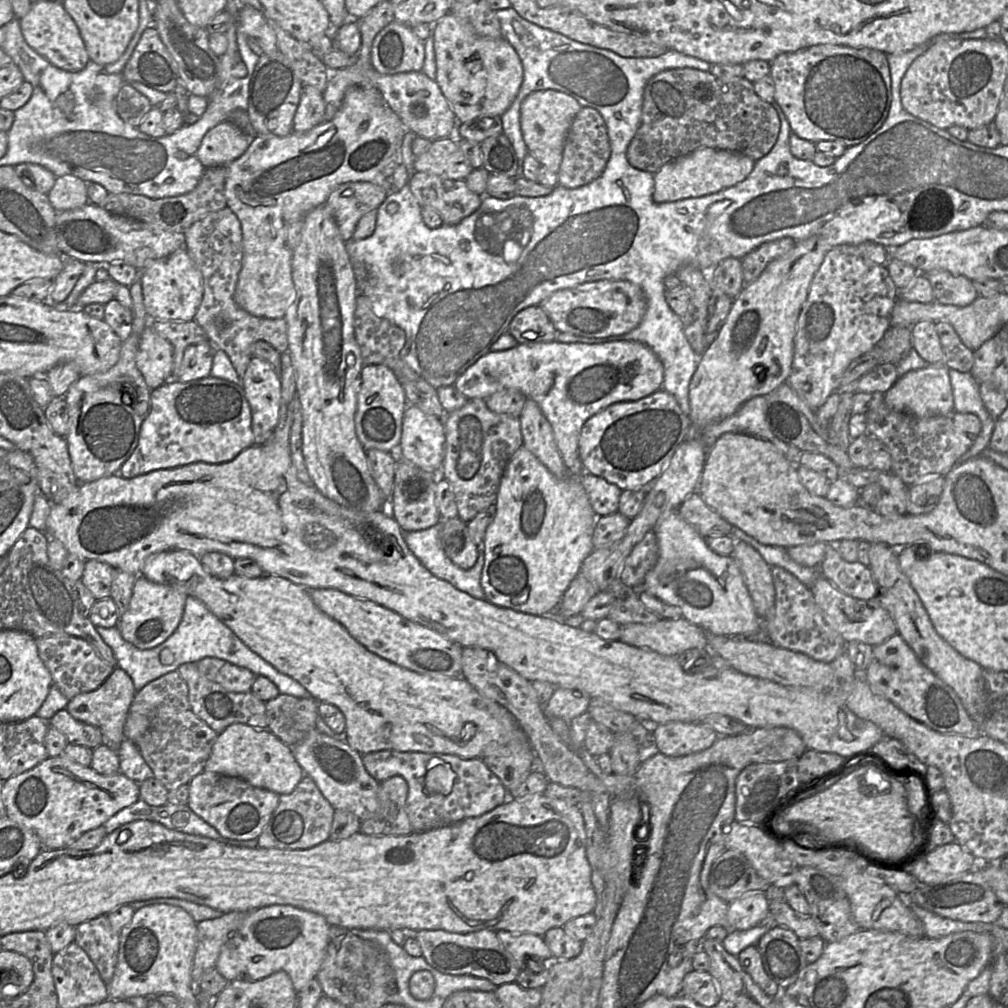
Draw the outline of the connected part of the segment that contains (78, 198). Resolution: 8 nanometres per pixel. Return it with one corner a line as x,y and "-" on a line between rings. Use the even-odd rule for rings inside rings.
73,175
58,177
48,198
56,211
81,208
89,203
87,183

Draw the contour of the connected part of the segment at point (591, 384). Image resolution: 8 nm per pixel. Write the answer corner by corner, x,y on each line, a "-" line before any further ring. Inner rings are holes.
557,340
535,345
519,344
502,351
490,351
480,357
456,380
456,389
468,400
487,399
492,394
513,388
519,390
527,399
534,400
550,422
557,447
570,472
581,475
578,442
584,423
594,414
606,407
623,401
637,401
662,388
664,367
658,356
645,344
638,341
612,341
599,344
563,343

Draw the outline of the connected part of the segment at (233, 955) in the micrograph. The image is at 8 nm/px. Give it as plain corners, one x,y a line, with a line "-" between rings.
270,905
249,912
223,945
215,968
229,982
235,979
256,981
277,971
285,971
298,993
316,977
326,954
331,925
315,912
291,905

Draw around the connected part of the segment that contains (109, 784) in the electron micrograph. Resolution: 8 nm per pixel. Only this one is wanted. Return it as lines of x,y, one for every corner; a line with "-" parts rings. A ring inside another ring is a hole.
62,754
49,757
31,770
7,779
2,797
9,819
31,829
40,839
43,849
57,850
69,847
84,833
104,825
118,812
135,804
140,799
140,789
139,784
121,773
101,775
91,766
82,766

